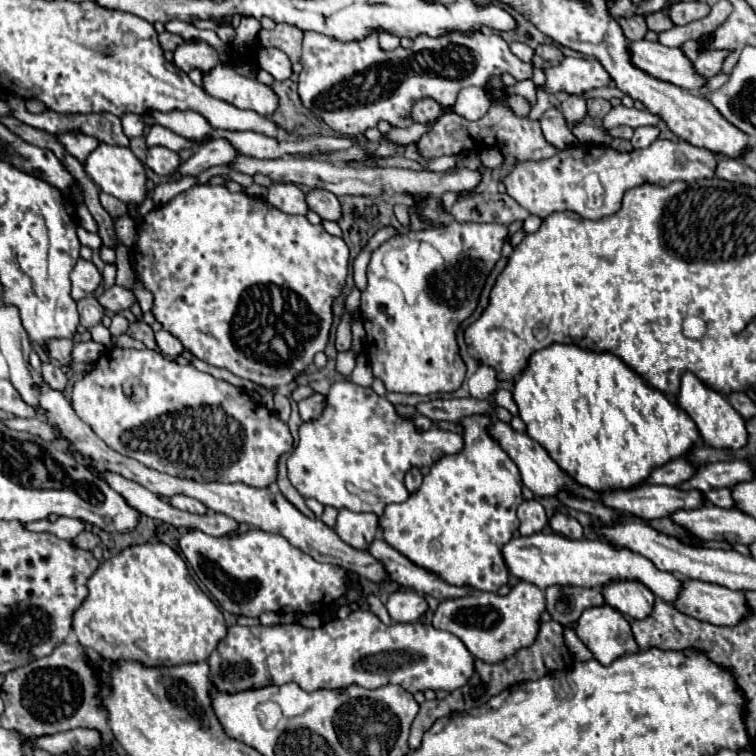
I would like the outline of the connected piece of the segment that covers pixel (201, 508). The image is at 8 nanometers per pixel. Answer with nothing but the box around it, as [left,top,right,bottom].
[170,496,208,514]

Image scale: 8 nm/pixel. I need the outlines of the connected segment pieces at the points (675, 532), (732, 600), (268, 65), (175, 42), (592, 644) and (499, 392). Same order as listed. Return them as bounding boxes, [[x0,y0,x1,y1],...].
[[646,518,702,546],[674,580,750,626],[256,48,292,80],[158,32,186,52],[576,604,640,666],[493,388,518,416]]

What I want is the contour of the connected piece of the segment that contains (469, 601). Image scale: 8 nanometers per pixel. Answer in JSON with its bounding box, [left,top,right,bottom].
[432,582,546,664]

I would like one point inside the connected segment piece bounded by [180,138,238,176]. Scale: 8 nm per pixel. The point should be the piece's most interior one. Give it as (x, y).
(216, 152)

